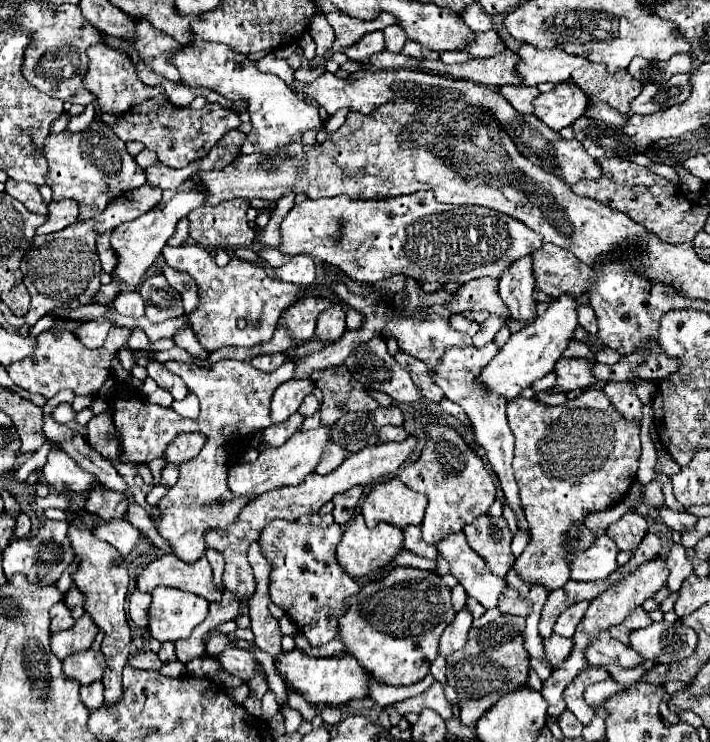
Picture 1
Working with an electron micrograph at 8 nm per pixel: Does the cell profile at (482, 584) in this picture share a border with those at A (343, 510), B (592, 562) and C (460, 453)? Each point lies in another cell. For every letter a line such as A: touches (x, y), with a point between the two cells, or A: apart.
A: apart
B: apart
C: touches (447, 536)

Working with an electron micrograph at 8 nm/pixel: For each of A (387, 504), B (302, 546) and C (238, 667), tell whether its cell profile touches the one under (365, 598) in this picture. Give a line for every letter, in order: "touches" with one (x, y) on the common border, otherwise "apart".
A: apart
B: touches (346, 610)
C: apart

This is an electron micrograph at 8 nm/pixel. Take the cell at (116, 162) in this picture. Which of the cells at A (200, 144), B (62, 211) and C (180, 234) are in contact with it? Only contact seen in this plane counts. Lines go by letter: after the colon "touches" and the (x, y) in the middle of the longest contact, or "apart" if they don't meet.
A: touches (116, 134)
B: touches (72, 201)
C: apart

